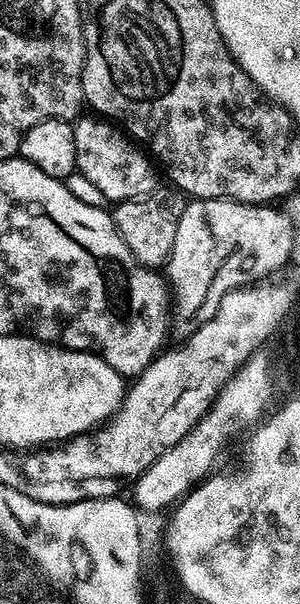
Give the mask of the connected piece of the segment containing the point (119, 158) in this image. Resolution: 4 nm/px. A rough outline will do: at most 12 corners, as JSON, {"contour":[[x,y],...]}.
{"contour":[[101,117],[73,123],[77,170],[107,201],[158,186],[150,156]]}

